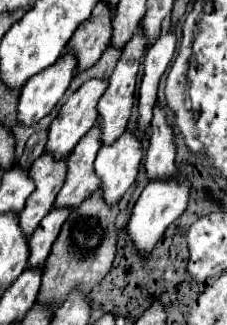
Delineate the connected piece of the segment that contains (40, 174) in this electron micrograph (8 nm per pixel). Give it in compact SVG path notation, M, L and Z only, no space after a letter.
M43 154L33 162L33 166L29 168L29 178L35 182L35 190L27 198L27 204L19 214L19 226L23 236L31 236L39 222L43 220L43 216L51 212L55 194L61 190L65 174L67 174L65 160L55 162L49 154Z

